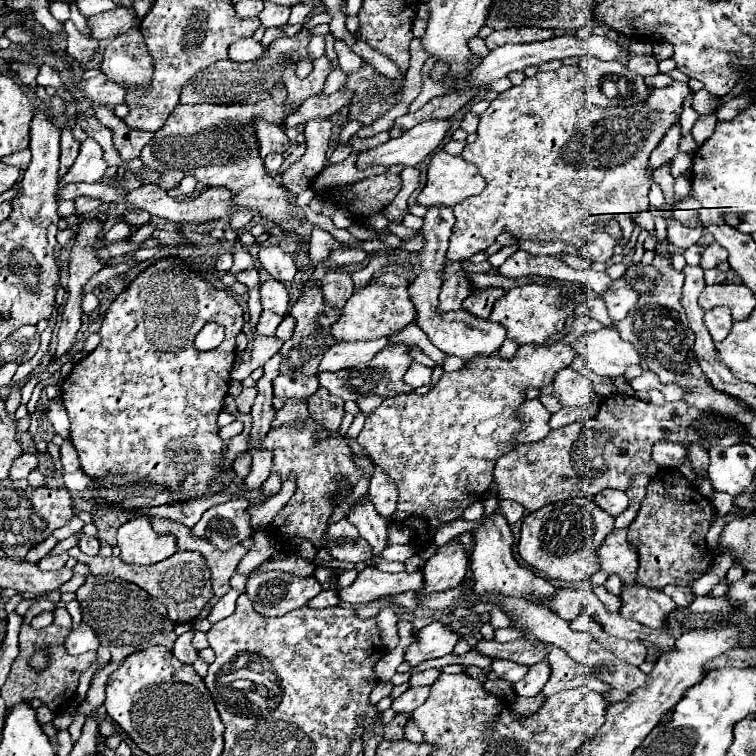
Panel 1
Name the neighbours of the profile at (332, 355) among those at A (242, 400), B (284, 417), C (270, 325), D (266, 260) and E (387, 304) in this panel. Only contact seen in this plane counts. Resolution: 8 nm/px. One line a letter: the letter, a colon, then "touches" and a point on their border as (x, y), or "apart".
A: apart
B: apart
C: apart
D: apart
E: touches (363, 339)

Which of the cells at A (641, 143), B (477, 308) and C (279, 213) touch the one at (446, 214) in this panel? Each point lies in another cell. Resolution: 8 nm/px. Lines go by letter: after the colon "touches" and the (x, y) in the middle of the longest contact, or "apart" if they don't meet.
A: touches (451, 232)
B: touches (474, 315)
C: apart

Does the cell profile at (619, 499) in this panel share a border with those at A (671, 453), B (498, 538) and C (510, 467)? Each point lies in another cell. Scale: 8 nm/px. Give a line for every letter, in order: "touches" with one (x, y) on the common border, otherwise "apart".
A: apart
B: apart
C: touches (611, 488)

